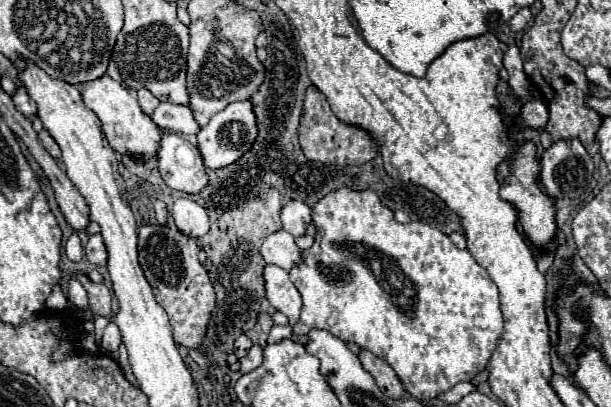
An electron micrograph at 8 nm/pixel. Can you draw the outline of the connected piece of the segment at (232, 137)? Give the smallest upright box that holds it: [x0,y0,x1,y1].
[197,100,257,168]

